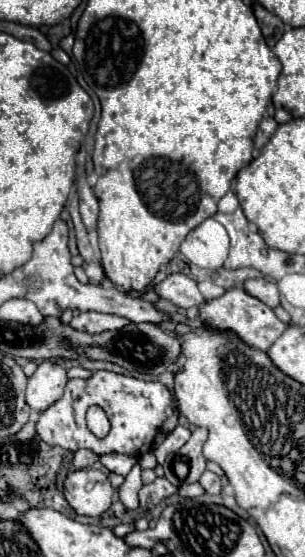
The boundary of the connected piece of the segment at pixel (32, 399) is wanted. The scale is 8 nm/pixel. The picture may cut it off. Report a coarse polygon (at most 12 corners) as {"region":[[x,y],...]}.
{"region":[[43,360],[29,378],[27,404],[43,412],[63,396],[67,370]]}

